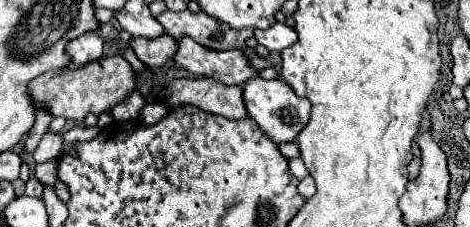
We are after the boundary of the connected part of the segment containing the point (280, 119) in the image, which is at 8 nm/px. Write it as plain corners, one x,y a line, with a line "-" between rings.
252,77
250,81
246,81
242,89
244,89
244,103
246,103
248,115
260,125
264,133
270,133
270,139
274,143
294,141
294,137
306,127
310,119
310,101
298,97
292,91
292,87
282,79
266,81
260,77

